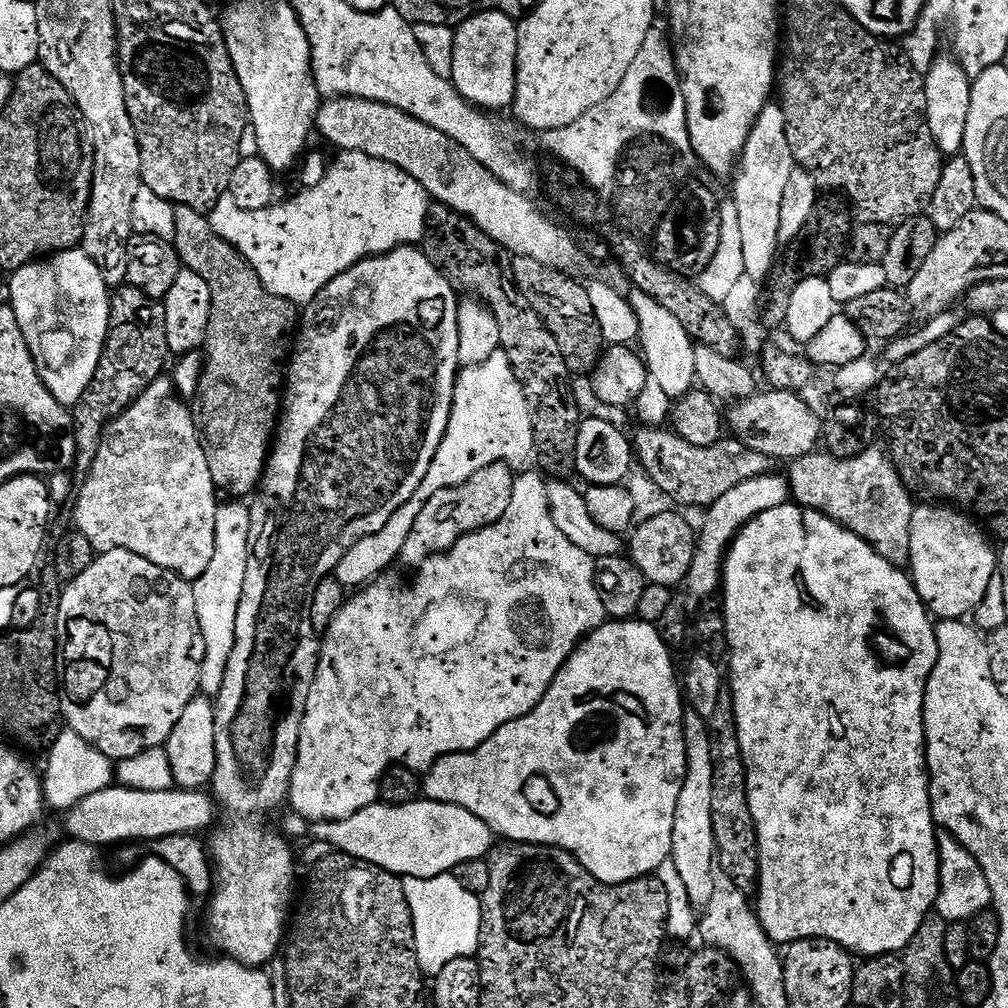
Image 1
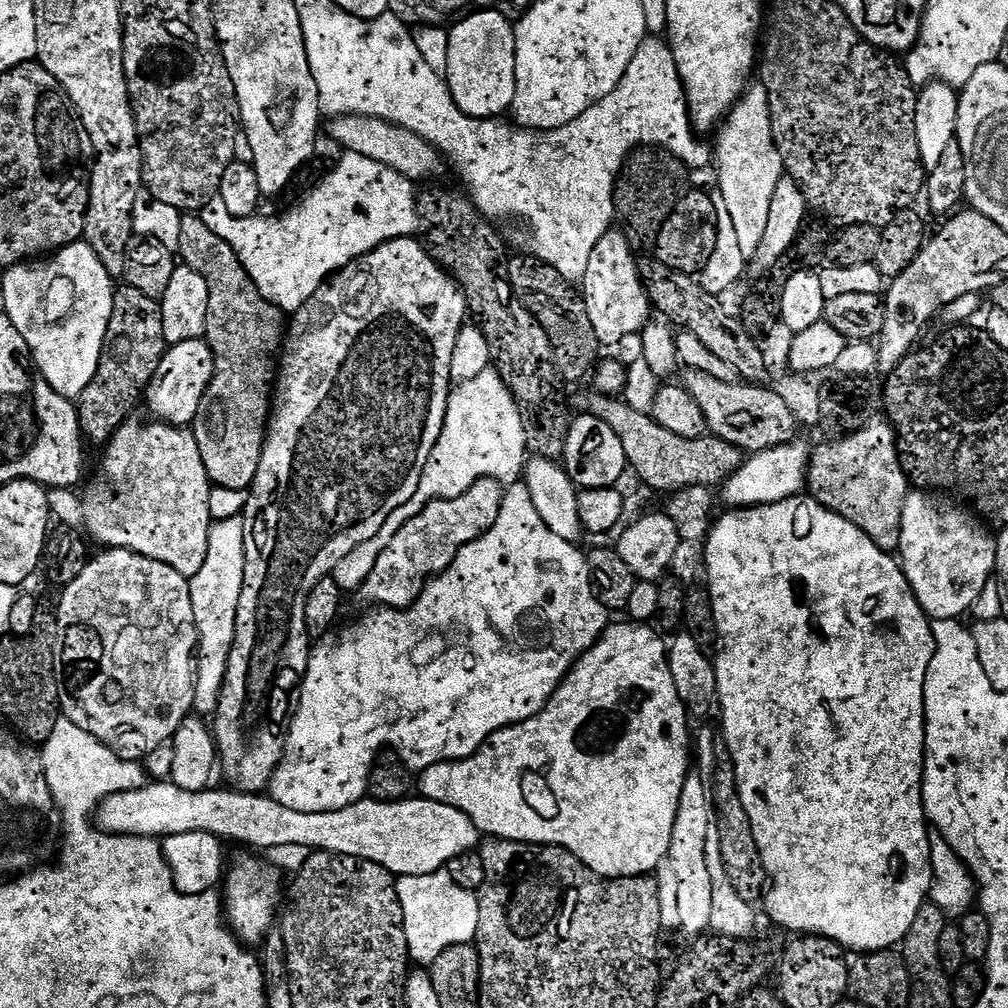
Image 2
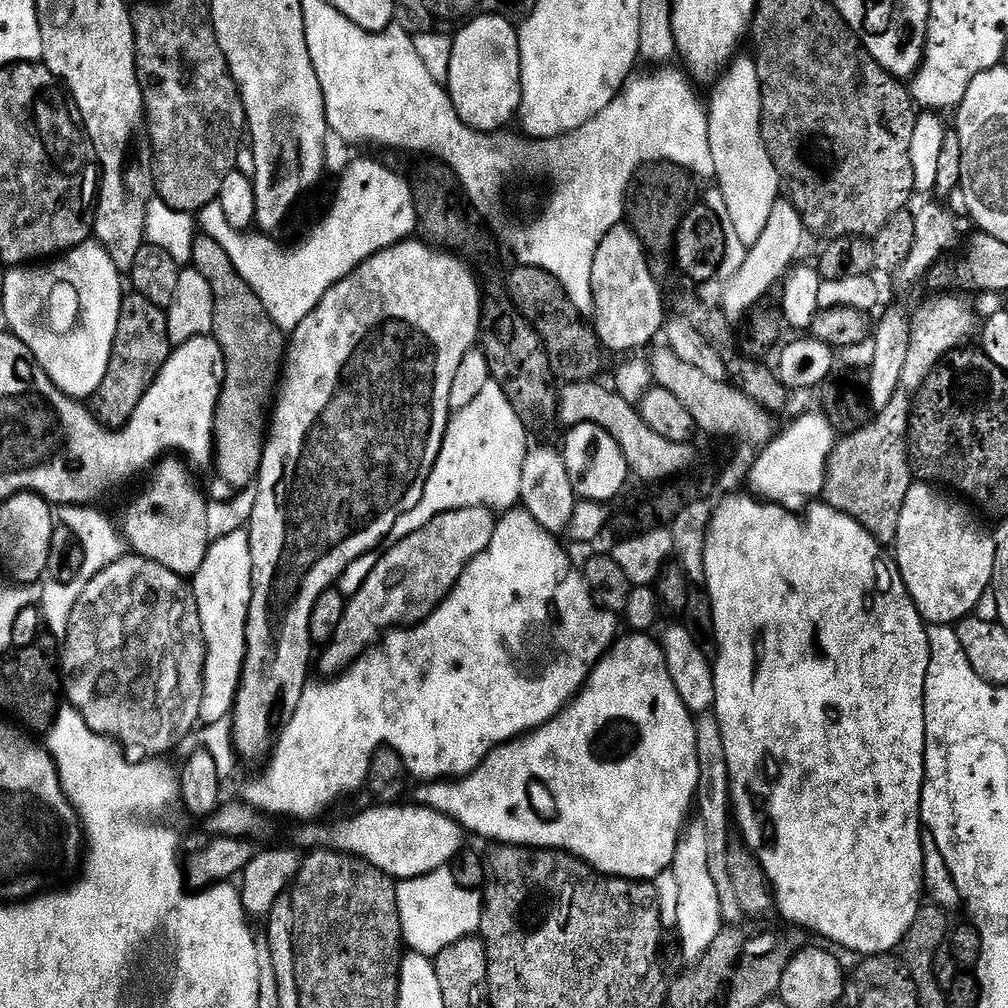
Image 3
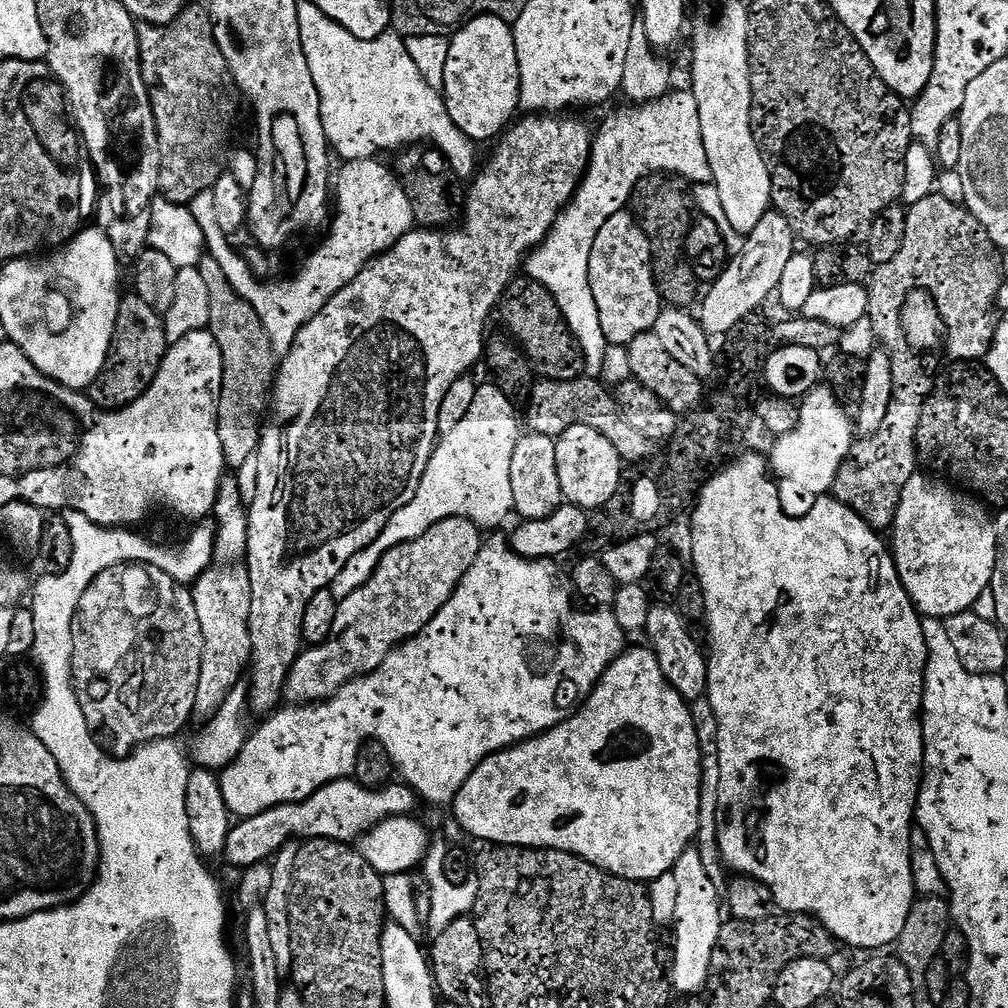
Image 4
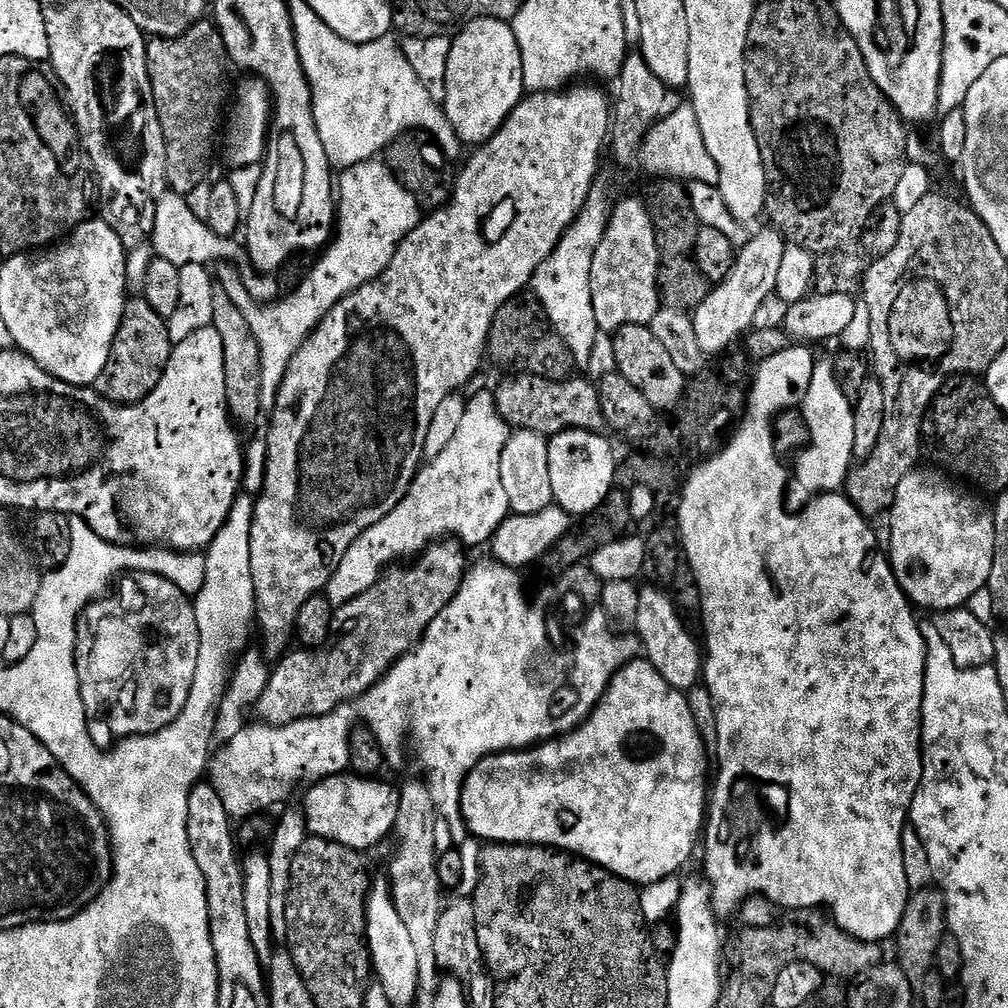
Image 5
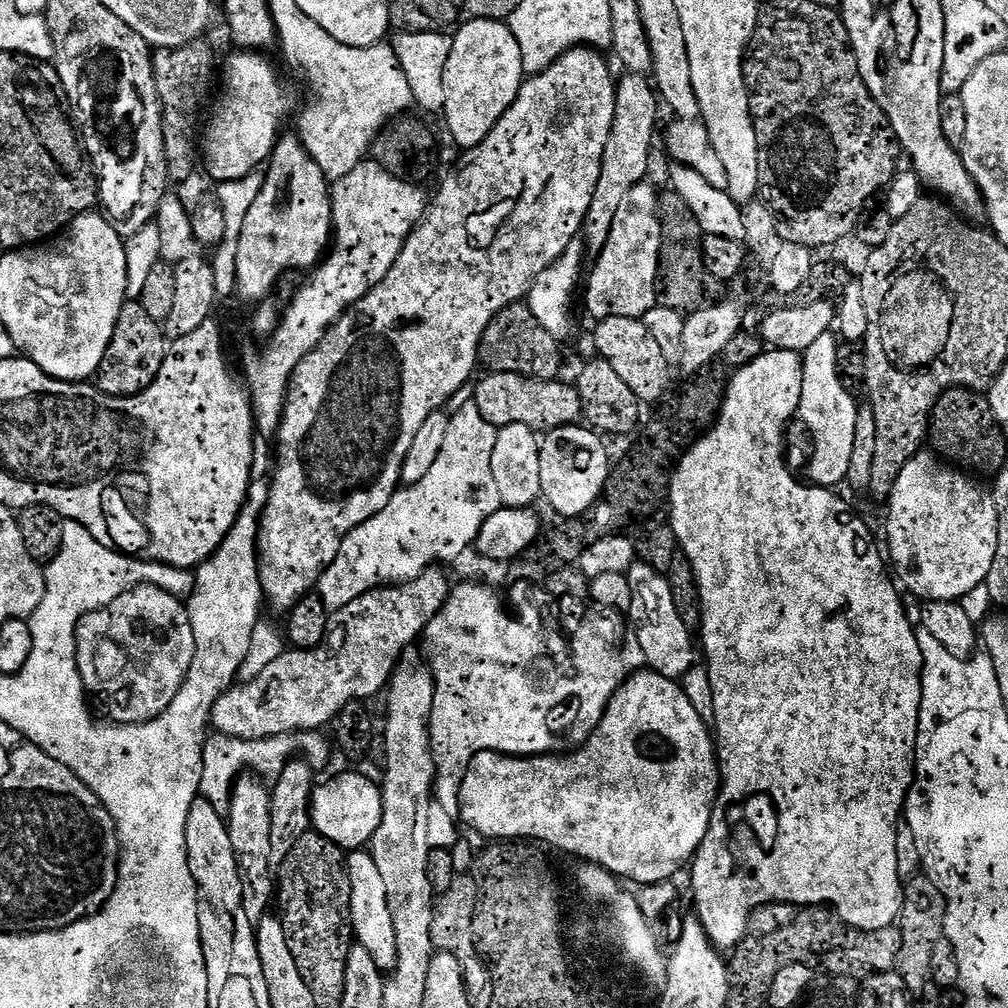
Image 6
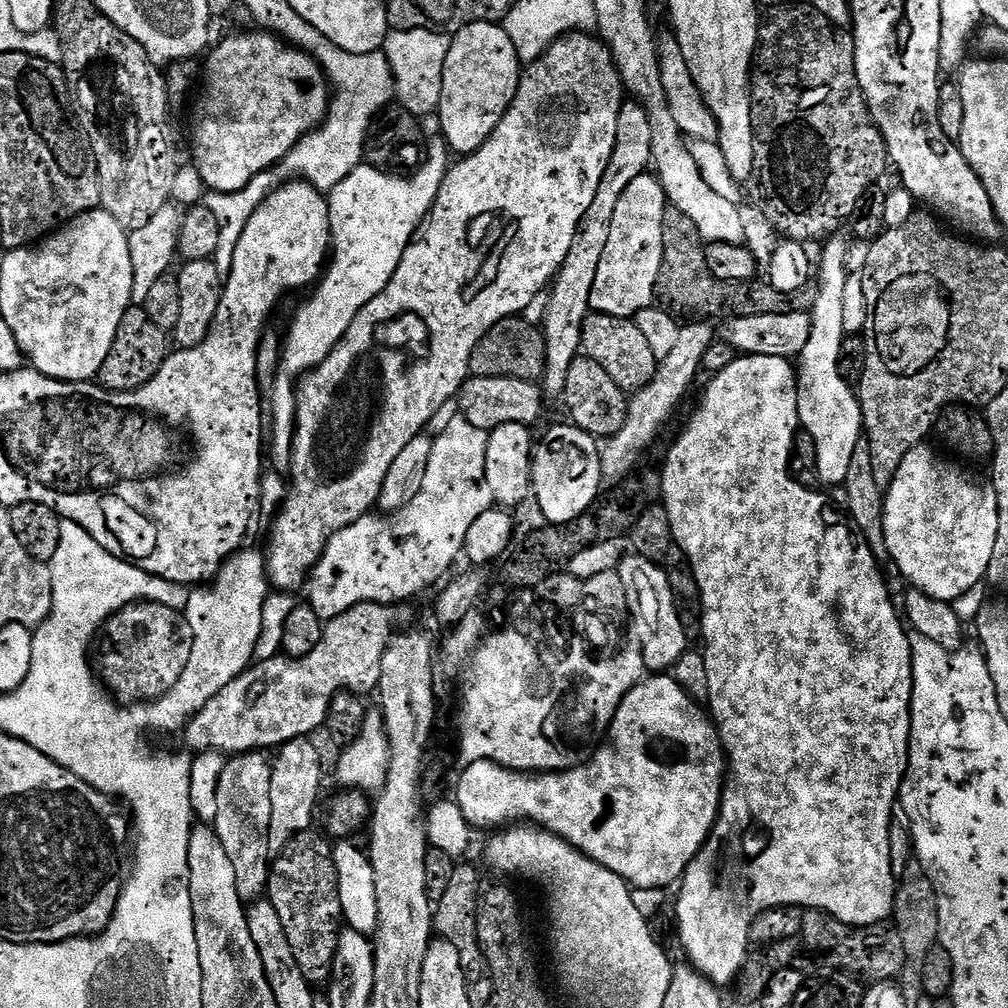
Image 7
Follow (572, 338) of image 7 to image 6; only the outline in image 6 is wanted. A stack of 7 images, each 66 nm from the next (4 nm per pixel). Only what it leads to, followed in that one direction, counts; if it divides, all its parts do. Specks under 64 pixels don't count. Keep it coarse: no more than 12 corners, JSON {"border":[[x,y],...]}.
{"border":[[640,72],[617,81],[614,125],[582,240],[605,248],[647,177],[660,100]]}

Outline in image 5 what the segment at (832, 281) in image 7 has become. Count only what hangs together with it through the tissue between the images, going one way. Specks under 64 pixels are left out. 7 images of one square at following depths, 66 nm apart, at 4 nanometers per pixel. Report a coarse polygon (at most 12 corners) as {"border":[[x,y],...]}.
{"border":[[817,359],[802,405],[812,441],[795,457],[811,494],[854,467],[854,404]]}

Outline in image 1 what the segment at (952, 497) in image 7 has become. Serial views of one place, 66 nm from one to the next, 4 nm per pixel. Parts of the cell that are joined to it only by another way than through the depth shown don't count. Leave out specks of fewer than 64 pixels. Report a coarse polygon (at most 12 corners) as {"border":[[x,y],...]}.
{"border":[[955,507],[912,513],[912,582],[940,620],[993,587],[993,541]]}

